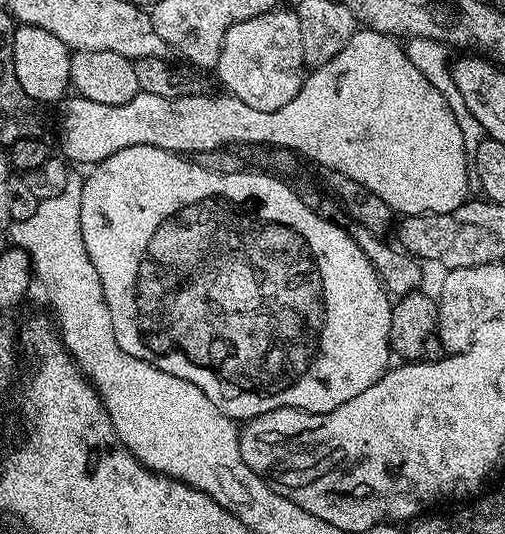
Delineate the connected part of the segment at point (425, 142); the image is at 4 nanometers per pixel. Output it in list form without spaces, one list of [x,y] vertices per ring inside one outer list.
[[[366,28],[356,29],[355,35],[349,40],[349,44],[345,44],[345,48],[341,48],[341,52],[337,52],[337,56],[333,56],[333,60],[329,60],[329,64],[321,64],[314,67],[304,77],[297,96],[293,96],[293,100],[289,100],[289,104],[277,108],[277,112],[260,112],[258,108],[249,108],[249,104],[245,104],[245,100],[237,100],[232,94],[226,92],[218,92],[219,94],[188,92],[177,98],[153,96],[153,92],[140,92],[133,96],[128,103],[117,104],[115,107],[109,107],[108,104],[97,104],[94,100],[80,96],[64,97],[61,105],[58,107],[58,109],[60,108],[59,146],[63,149],[61,151],[62,157],[71,164],[74,164],[74,162],[98,164],[117,152],[121,152],[125,148],[133,148],[134,146],[152,146],[162,150],[172,150],[174,154],[184,156],[199,156],[195,154],[201,153],[202,150],[219,150],[222,146],[233,145],[234,142],[240,142],[243,146],[271,146],[270,148],[290,150],[292,154],[300,159],[308,158],[309,161],[323,166],[322,169],[324,171],[341,172],[341,176],[349,176],[349,180],[357,180],[357,184],[369,188],[369,192],[374,192],[378,198],[385,200],[387,207],[396,215],[453,212],[457,207],[468,201],[469,198],[469,194],[467,194],[469,156],[465,152],[465,140],[461,140],[461,127],[457,125],[457,116],[453,116],[449,104],[445,104],[445,96],[441,96],[441,92],[437,92],[437,88],[433,88],[433,84],[429,84],[429,80],[425,80],[425,76],[421,76],[421,72],[417,72],[417,64],[413,64],[413,60],[409,60],[406,49],[402,45],[398,46],[395,42],[398,41],[389,34],[382,34],[376,30],[368,30]]]

